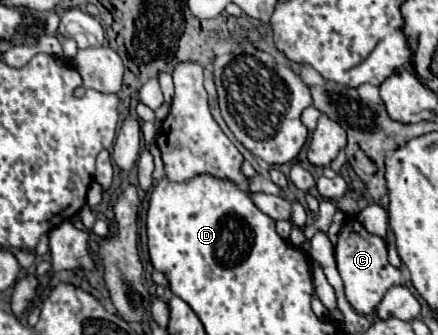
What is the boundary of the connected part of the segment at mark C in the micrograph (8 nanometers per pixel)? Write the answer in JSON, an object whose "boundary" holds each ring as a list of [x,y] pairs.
{"boundary":[[[355,231],[341,233],[337,249],[335,249],[335,261],[339,267],[341,279],[345,283],[345,295],[349,299],[351,307],[361,315],[371,315],[377,309],[377,305],[381,303],[387,289],[403,283],[401,271],[397,267],[393,267],[387,259],[385,241],[375,235],[369,235],[365,239],[361,233],[355,233]]]}

